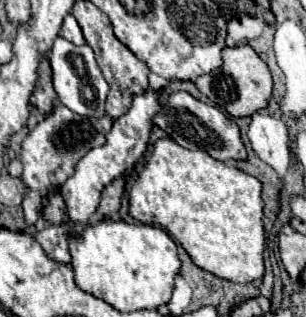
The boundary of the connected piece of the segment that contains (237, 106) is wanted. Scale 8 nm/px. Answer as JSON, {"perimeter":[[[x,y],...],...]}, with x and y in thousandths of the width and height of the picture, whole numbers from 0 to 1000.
{"perimeter":[[[771,145],[725,158],[732,202],[699,233],[667,233],[641,252],[647,284],[680,303],[706,334],[732,341],[752,366],[824,366],[843,347],[863,347],[889,303],[889,240],[869,196],[830,164],[824,145]]]}

